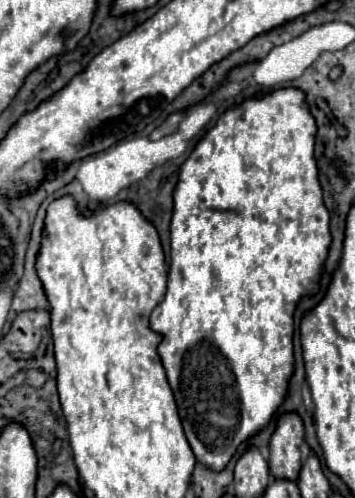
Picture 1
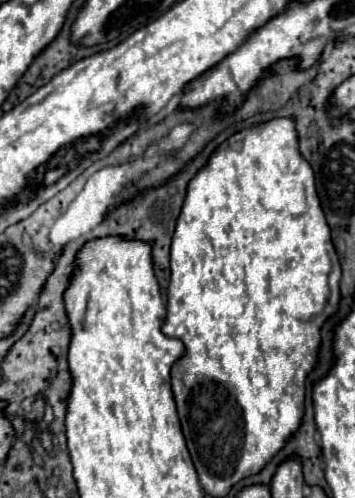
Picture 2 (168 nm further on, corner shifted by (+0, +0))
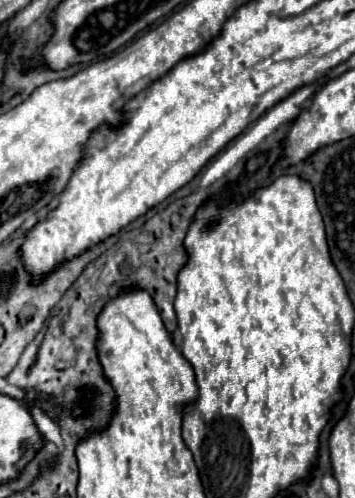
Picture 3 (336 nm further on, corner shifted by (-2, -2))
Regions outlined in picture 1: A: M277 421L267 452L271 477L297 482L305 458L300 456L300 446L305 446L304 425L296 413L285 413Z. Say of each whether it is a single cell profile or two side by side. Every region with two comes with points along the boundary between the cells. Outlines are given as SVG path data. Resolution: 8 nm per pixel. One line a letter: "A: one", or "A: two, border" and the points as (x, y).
A: one

